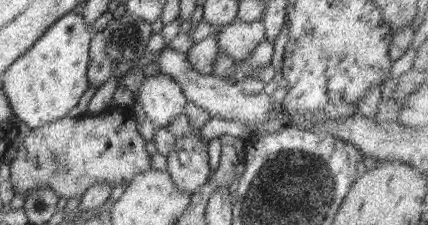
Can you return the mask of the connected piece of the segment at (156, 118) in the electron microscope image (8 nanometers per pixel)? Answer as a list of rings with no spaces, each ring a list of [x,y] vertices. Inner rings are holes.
[[[162,72],[146,77],[140,87],[134,100],[142,104],[142,110],[148,119],[156,124],[156,127],[168,127],[181,114],[185,114],[185,105],[188,98],[184,96],[182,89],[172,78]]]

